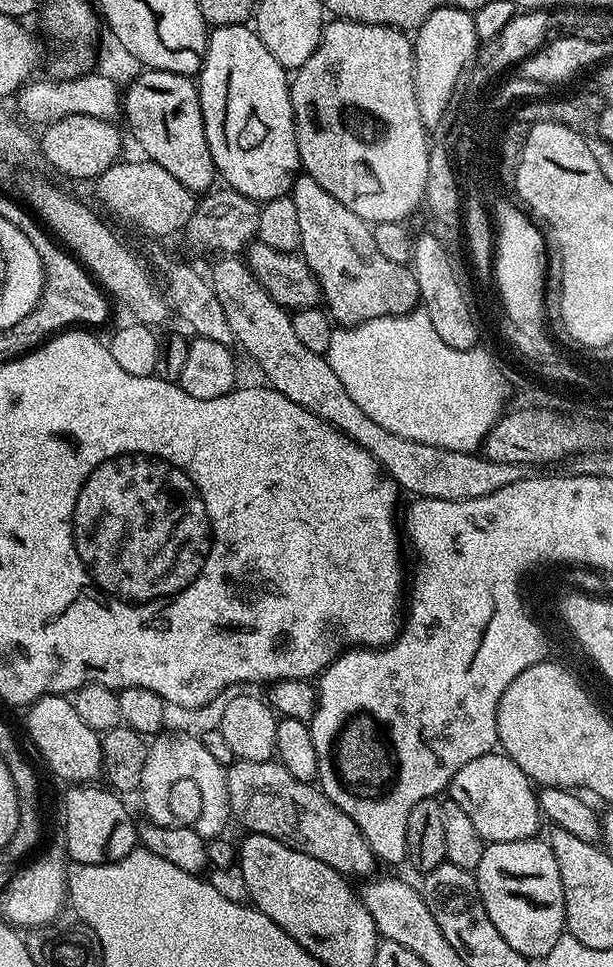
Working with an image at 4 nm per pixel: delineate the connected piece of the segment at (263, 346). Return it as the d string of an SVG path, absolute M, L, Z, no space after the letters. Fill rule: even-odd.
M224 254L212 268L210 283L212 293L222 302L222 314L226 314L226 322L232 331L232 339L244 347L244 352L260 367L260 372L265 376L267 383L274 390L286 394L290 402L298 402L306 410L318 414L330 426L334 426L342 434L346 434L354 443L362 446L370 455L379 462L381 469L386 473L387 479L396 483L397 489L413 492L413 497L442 498L443 500L469 500L482 498L486 494L494 494L494 490L502 490L502 486L510 486L519 480L525 480L533 475L534 468L530 464L511 464L510 462L494 462L487 460L483 454L446 450L438 446L426 446L422 442L410 442L406 438L398 438L398 434L390 434L378 422L371 420L362 410L358 410L358 402L346 394L346 386L338 382L338 374L330 370L327 359L321 353L302 346L302 342L294 334L294 326L289 309L283 308L270 294L266 294L264 287L254 278L248 269L247 263L239 255Z

